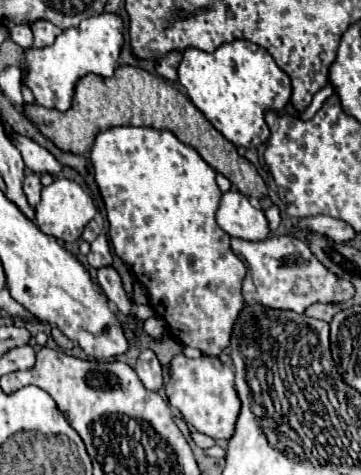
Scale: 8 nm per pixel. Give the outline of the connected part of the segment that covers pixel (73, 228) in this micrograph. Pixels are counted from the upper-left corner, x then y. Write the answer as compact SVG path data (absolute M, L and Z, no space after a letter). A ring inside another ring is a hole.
M56 178L50 186L42 190L42 200L36 206L36 226L56 238L58 242L78 242L82 238L82 232L86 224L96 216L96 206L92 198L84 192L84 188L68 178Z

